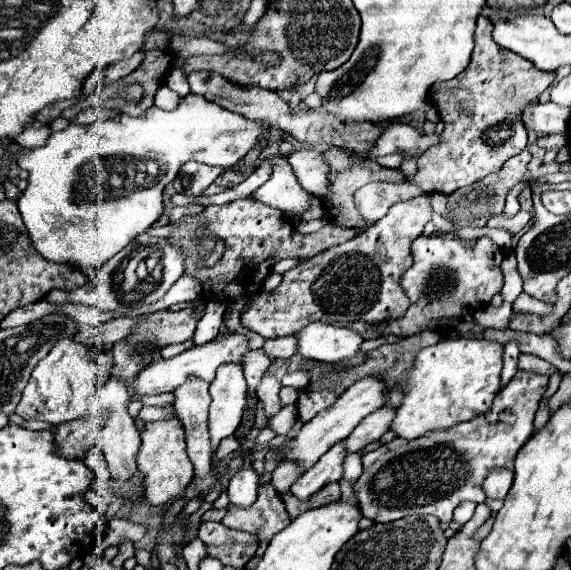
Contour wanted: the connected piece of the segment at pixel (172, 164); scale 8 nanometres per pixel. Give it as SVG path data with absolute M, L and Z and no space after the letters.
M194 94L182 98L180 106L172 112L152 106L140 116L120 114L86 126L70 124L66 130L52 132L46 146L24 152L18 158L18 166L30 174L28 188L18 200L18 208L24 224L28 226L34 248L44 258L58 264L68 262L80 268L100 268L162 216L162 190L176 178L182 164L194 160L208 166L230 168L238 164L260 140L270 144L280 142L284 136L286 134L276 126L244 118Z

